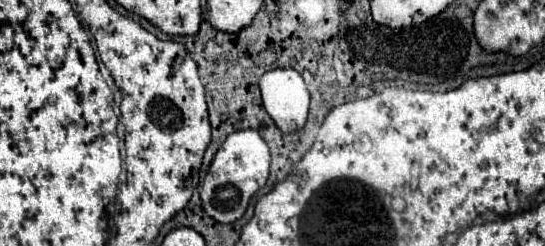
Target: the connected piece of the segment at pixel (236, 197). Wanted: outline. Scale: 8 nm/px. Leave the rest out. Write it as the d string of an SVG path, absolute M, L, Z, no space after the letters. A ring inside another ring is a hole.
M255 130L231 132L217 150L211 168L205 176L205 182L199 190L203 210L221 224L231 224L239 220L245 214L251 196L265 186L269 178L269 164L271 164L269 148L265 140L259 136L259 132Z

